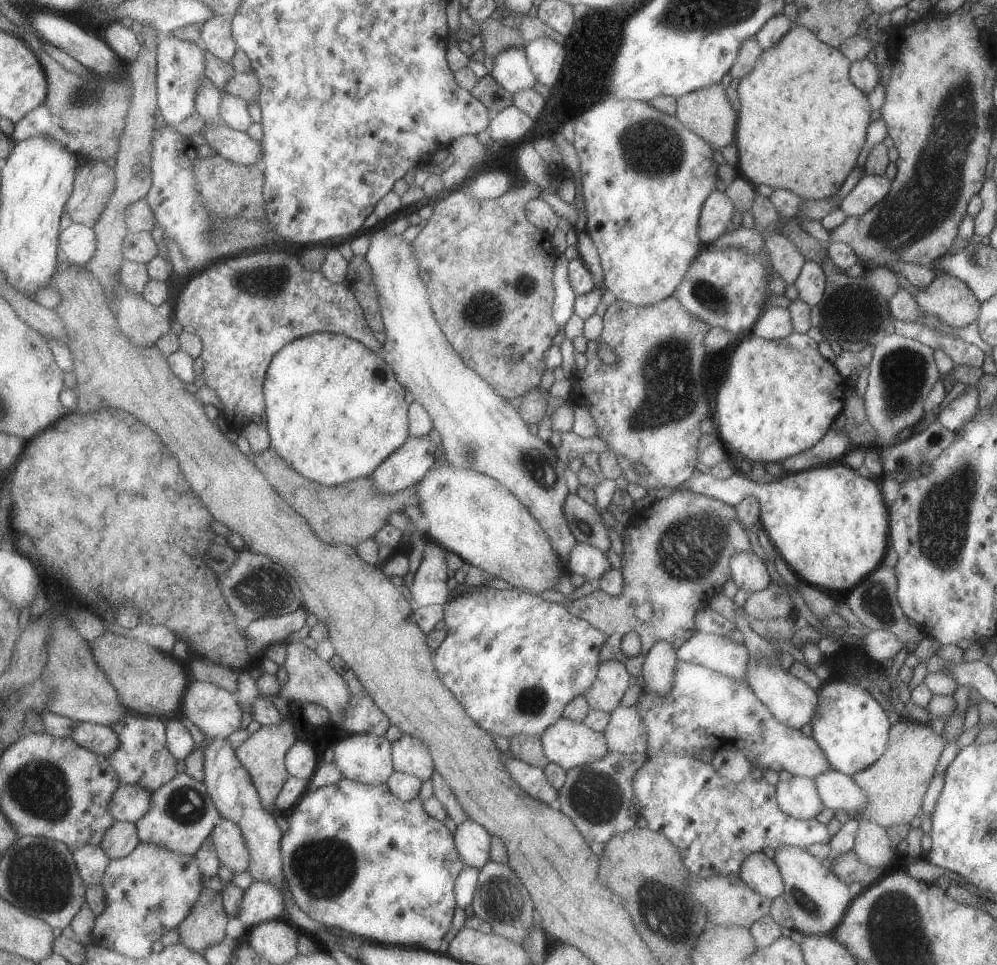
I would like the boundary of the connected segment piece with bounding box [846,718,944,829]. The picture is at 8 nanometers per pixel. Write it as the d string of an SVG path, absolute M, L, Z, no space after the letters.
M899 718L889 726L887 746L883 754L869 766L851 775L861 794L865 794L863 810L847 812L849 818L856 821L874 822L884 829L889 826L908 828L909 822L921 812L922 800L937 764L937 758L943 750L944 739L935 734L931 726L914 723Z

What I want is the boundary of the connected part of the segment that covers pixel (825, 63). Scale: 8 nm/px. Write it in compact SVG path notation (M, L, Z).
M793 25L791 30L777 44L773 44L767 50L762 50L759 58L755 61L753 70L743 76L736 87L740 108L737 112L733 143L737 148L738 161L735 168L738 175L747 179L755 188L760 184L765 184L772 189L789 190L789 192L797 194L803 201L809 199L827 200L827 198L831 198L833 194L836 194L847 174L856 166L859 150L865 144L867 125L871 121L871 110L869 103L867 103L867 97L851 84L848 75L849 67L849 60L838 49L822 43L813 32L799 25Z

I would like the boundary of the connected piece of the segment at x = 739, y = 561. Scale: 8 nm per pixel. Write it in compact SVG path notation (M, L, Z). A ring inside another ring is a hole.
M752 551L733 554L729 560L729 568L733 582L750 593L763 590L770 583L765 563Z

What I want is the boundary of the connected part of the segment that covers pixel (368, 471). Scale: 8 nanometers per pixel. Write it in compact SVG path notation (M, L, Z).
M317 332L309 334L293 342L289 342L285 348L281 349L271 361L264 384L265 398L267 404L266 422L269 426L271 438L273 438L273 448L277 448L279 454L287 460L299 474L303 474L309 480L315 480L324 486L341 486L359 477L370 477L393 454L399 450L409 440L410 434L410 404L405 400L405 386L395 374L393 367L385 359L375 356L374 352L365 346L363 342L355 340L343 334L333 334L333 332Z

